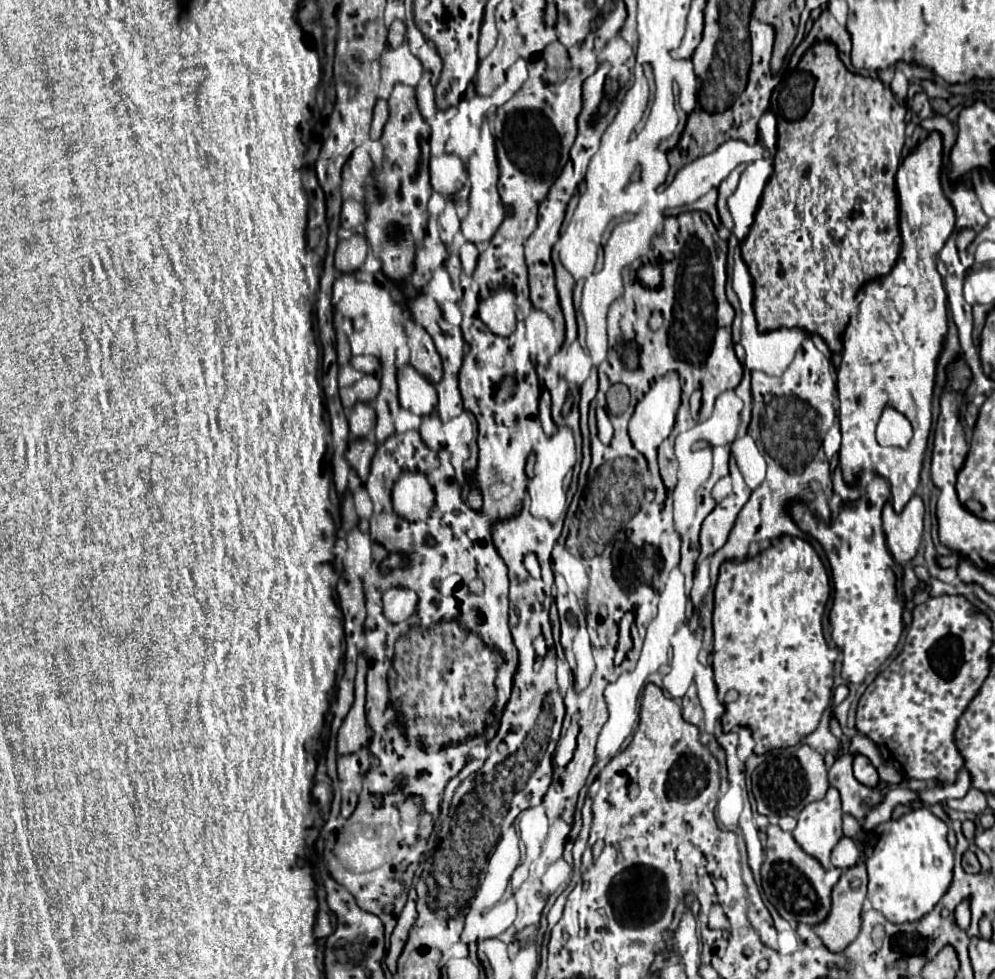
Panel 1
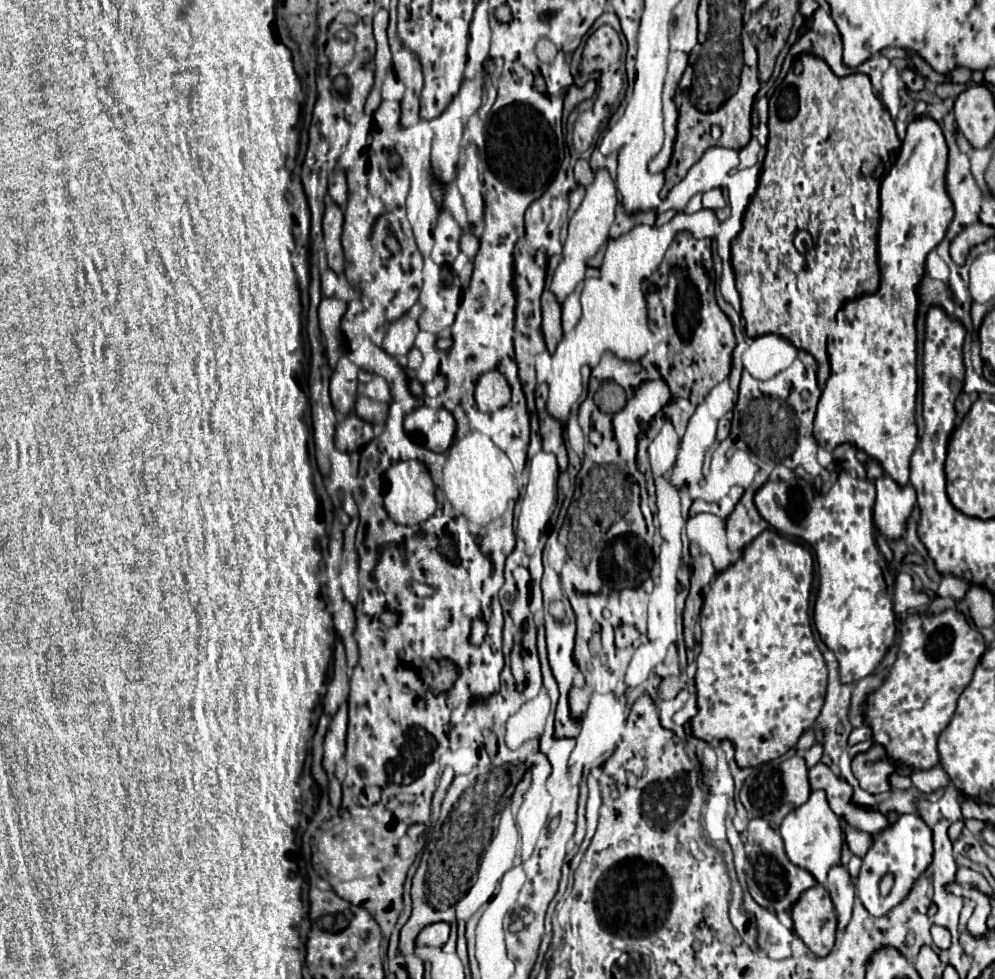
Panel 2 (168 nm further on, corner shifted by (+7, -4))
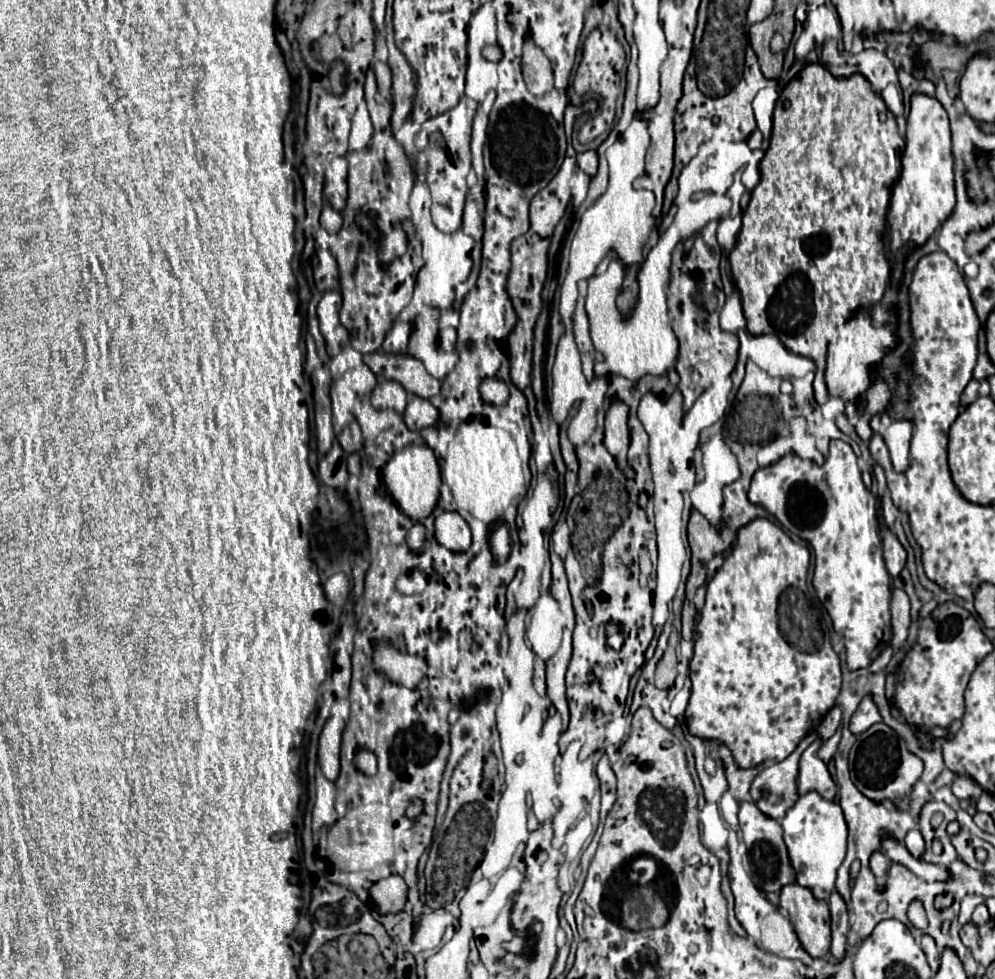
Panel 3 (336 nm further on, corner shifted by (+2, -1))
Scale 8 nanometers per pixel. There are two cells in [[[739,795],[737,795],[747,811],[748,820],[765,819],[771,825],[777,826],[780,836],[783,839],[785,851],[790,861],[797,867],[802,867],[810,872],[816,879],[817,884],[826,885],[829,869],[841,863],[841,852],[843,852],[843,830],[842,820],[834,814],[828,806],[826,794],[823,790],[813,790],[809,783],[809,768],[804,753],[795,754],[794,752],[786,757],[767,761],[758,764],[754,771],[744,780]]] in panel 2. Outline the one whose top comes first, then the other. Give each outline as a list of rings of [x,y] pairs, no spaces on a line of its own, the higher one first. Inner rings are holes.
[[[794,752],[786,757],[758,764],[746,777],[743,786],[737,796],[746,808],[748,820],[765,819],[774,826],[781,824],[788,813],[804,805],[813,791],[810,788],[809,768],[804,753],[797,755]]]
[[[813,790],[808,801],[788,813],[782,823],[777,825],[777,828],[790,861],[797,867],[802,867],[805,871],[810,872],[817,884],[826,885],[829,869],[836,866],[837,863],[841,863],[844,828],[842,827],[842,820],[828,806],[825,792]]]

